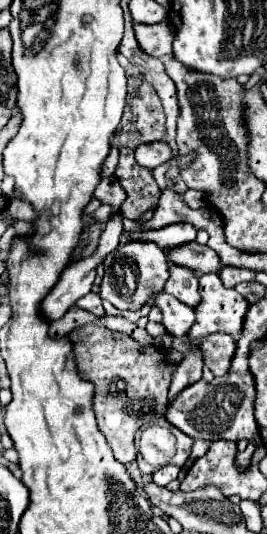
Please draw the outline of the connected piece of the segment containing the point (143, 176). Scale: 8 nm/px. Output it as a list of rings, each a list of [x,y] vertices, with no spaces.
[[[120,149],[120,163],[114,171],[114,179],[126,191],[126,199],[120,207],[126,219],[138,219],[142,213],[156,209],[160,199],[160,187],[148,169],[140,167],[132,149]]]

